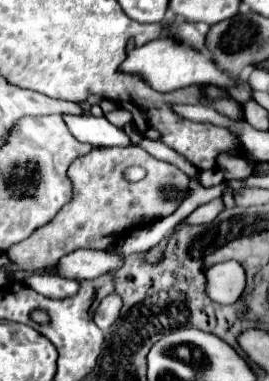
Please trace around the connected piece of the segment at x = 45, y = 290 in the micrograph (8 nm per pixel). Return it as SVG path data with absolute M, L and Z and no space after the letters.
M33 275L25 279L24 284L51 299L64 299L79 290L79 281L59 276Z

